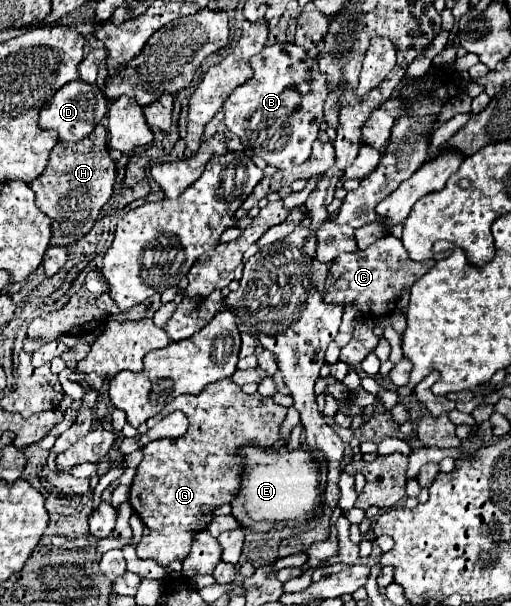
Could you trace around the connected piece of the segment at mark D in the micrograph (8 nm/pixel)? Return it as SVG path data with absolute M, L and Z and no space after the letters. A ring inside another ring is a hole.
M71 81L63 85L41 109L39 127L55 129L59 133L59 141L79 141L87 137L95 125L99 125L105 117L105 95L97 85L89 85L83 81Z

